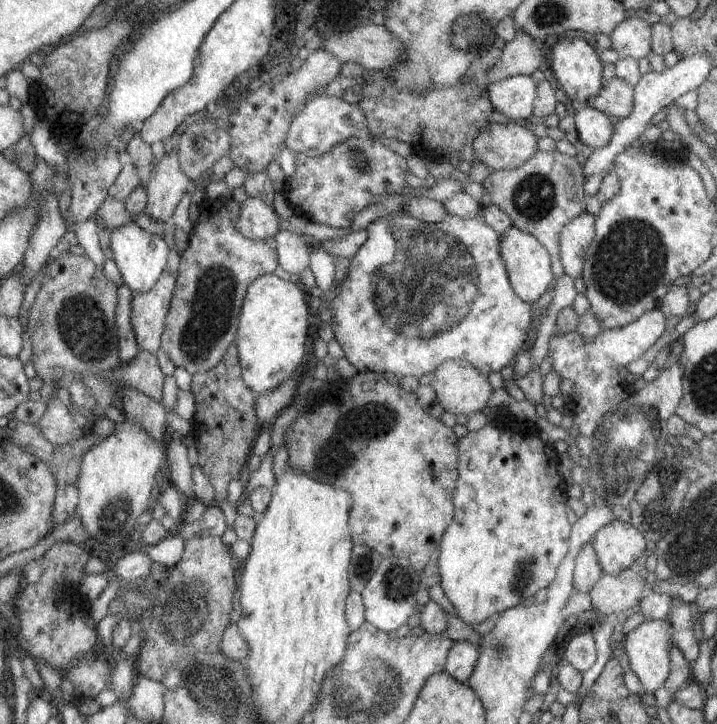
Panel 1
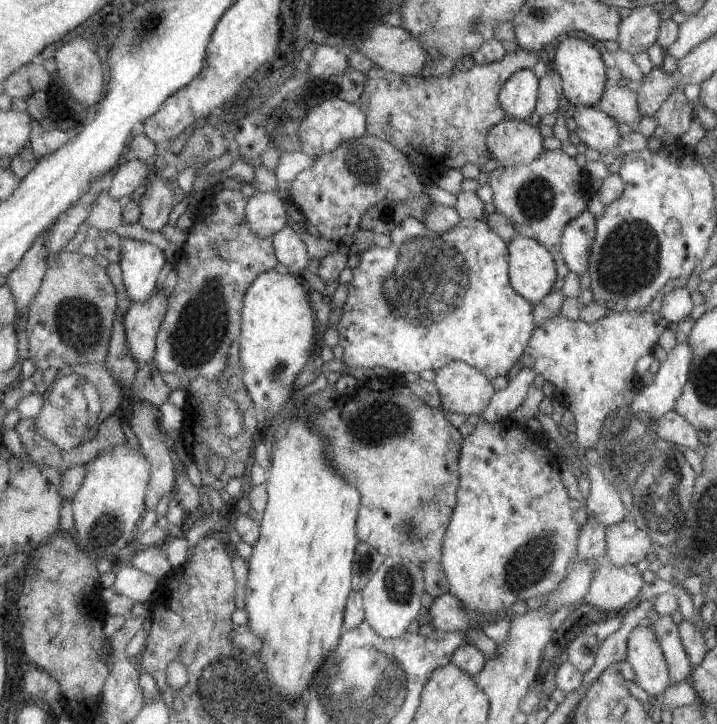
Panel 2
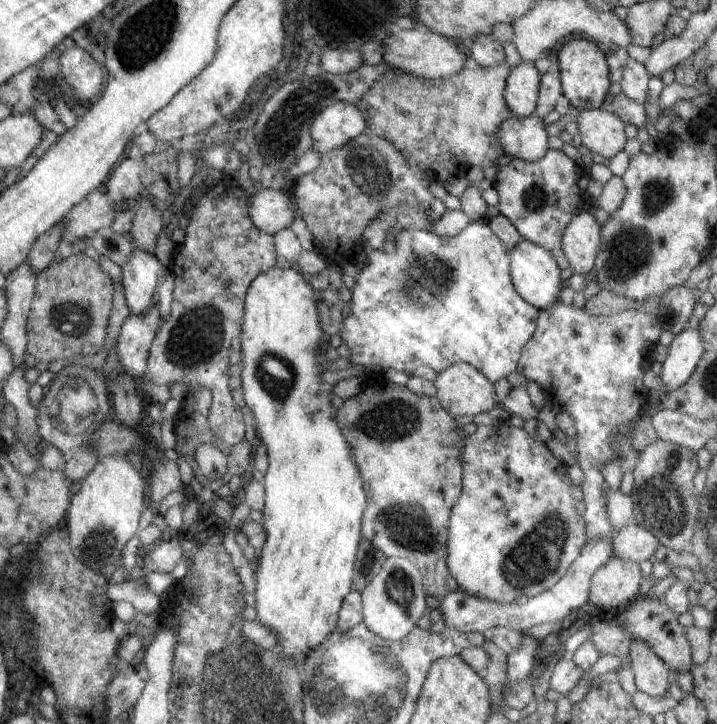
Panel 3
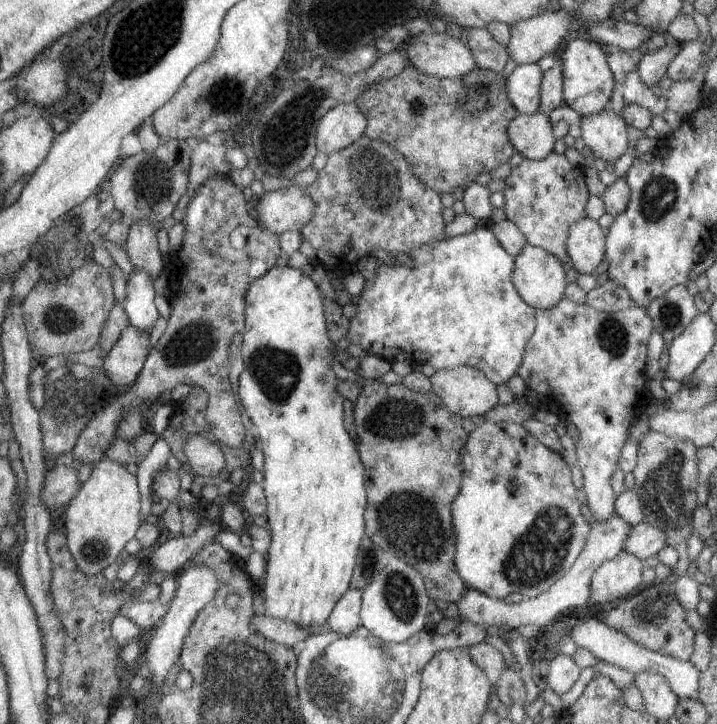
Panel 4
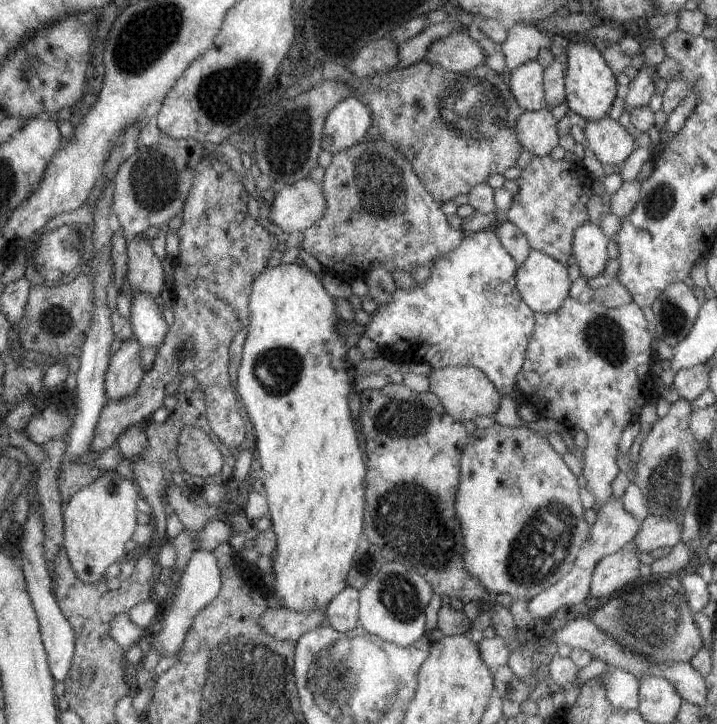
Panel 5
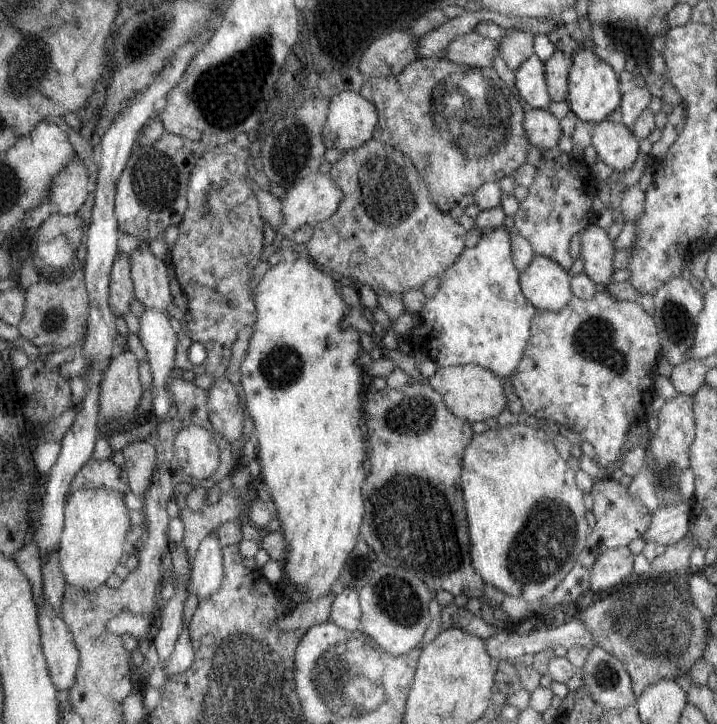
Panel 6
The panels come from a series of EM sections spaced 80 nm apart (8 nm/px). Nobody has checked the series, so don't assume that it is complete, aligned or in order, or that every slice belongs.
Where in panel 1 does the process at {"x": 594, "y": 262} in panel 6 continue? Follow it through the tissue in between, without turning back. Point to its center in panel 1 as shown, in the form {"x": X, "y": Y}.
{"x": 575, "y": 237}

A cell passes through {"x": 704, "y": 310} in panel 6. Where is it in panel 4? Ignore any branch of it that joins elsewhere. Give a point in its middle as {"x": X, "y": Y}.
{"x": 692, "y": 346}

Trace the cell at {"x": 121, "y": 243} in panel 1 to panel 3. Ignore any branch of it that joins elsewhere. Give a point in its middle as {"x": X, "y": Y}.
{"x": 140, "y": 276}

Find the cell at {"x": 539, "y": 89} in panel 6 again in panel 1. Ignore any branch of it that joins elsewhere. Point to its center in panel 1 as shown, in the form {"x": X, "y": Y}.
{"x": 514, "y": 97}

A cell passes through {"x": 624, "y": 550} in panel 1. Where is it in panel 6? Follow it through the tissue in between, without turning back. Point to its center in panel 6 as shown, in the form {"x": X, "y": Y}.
{"x": 670, "y": 524}

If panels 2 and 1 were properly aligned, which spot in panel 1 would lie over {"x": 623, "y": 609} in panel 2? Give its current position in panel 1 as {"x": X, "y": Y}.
{"x": 623, "y": 609}

